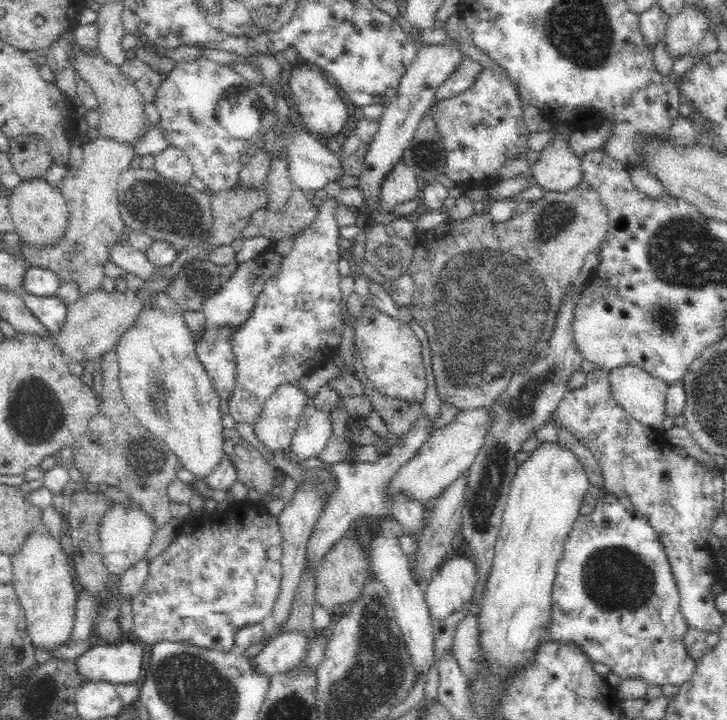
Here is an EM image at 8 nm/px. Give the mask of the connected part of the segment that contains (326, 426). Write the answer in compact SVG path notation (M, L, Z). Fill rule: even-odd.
M311 399L292 435L290 449L298 460L317 457L326 448L331 434L330 418L320 412Z

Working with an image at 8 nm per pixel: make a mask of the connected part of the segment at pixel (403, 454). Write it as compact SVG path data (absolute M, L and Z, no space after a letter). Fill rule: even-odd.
M422 413L415 420L410 430L399 436L398 444L393 446L387 455L381 454L376 462L346 460L332 464L331 469L337 476L338 488L334 495L330 496L329 504L323 514L320 515L310 540L308 540L306 565L316 567L316 570L318 570L323 556L334 546L335 542L343 538L343 534L347 532L358 517L390 514L390 510L386 507L385 486L390 482L397 469L407 460L416 456L424 441L428 440L432 432L435 431L434 422L436 422L436 417Z

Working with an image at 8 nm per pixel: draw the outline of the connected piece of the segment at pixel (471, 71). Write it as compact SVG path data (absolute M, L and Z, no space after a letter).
M464 55L455 64L455 69L448 75L448 78L438 86L432 101L442 100L468 90L484 72L484 68L478 60L472 60Z

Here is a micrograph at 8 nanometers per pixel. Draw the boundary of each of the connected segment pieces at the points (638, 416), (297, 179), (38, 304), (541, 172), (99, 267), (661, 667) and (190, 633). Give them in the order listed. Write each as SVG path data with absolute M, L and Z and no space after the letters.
M636 364L616 366L608 371L611 393L614 400L634 419L650 431L662 429L664 422L664 403L669 383L650 375Z
M300 132L296 138L296 142L288 144L288 140L280 140L277 143L277 150L280 148L280 152L288 150L290 152L290 180L292 184L302 189L305 192L321 190L328 186L328 184L334 184L344 178L344 170L342 170L342 160L336 156L336 153L328 150L324 142L316 137L308 136L304 132Z
M26 291L18 294L25 306L48 330L57 334L66 322L67 303L60 296L36 296Z
M561 139L542 150L537 162L530 165L532 182L544 190L568 192L584 184L582 157L572 154L568 140Z
M108 137L90 141L81 146L83 148L83 160L79 168L68 168L65 177L55 186L64 197L68 209L68 231L64 239L54 248L36 251L27 245L21 245L22 260L27 267L40 266L48 268L58 274L61 282L74 279L79 283L82 294L92 290L102 290L102 280L105 276L104 264L110 261L108 248L110 243L124 240L129 231L122 221L118 208L117 184L119 176L130 168L130 162L134 160L134 149L127 144L118 144Z
M602 493L594 506L594 510L588 514L580 513L570 529L569 535L565 538L563 555L558 562L558 572L556 572L556 580L552 591L552 629L550 630L549 639L559 641L574 641L580 645L582 651L590 657L591 661L601 662L609 667L609 670L618 674L621 678L640 677L647 684L656 684L656 686L664 686L665 684L680 686L692 676L696 663L685 649L683 636L688 628L685 619L680 612L680 597L678 588L671 571L671 566L663 547L662 542L658 538L656 531L650 526L648 519L638 513L634 506L626 497L619 497L610 493Z
M242 501L234 502L228 510L222 510L218 514L212 514L212 516L198 514L197 517L200 517L200 520L194 517L183 521L179 525L172 542L150 562L149 575L146 582L140 587L138 594L132 598L132 612L134 616L129 637L137 638L137 640L152 645L162 641L170 641L204 648L229 649L235 645L235 632L240 627L245 627L247 624L256 624L257 622L268 623L273 604L277 599L282 576L281 558L283 548L281 532L275 516L266 514L266 512L259 512L258 505L251 502L244 506L244 512L242 512Z

